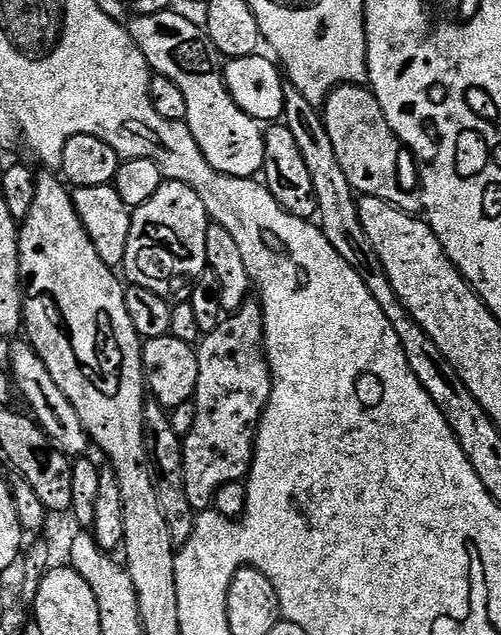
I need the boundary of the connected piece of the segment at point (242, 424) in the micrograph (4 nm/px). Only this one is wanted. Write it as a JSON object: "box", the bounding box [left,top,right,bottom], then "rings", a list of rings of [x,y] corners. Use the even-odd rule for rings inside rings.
{"box":[182,300,274,512],"rings":[[[247,300],[239,310],[223,317],[211,334],[203,337],[197,347],[200,376],[193,396],[197,408],[196,420],[182,443],[182,463],[186,473],[188,500],[195,512],[211,509],[214,498],[224,484],[243,481],[254,463],[254,440],[258,437],[258,423],[270,399],[274,377],[270,374],[270,361],[266,358],[266,325],[262,303]]]}

